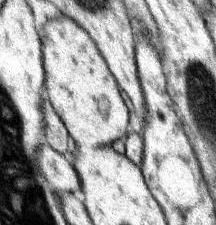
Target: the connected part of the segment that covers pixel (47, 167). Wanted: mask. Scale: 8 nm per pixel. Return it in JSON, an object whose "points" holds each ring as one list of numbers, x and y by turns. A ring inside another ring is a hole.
{"points":[[44,144,38,150,36,162,39,163,40,172,44,174,56,193,74,193,81,189,80,176,73,164,52,147]]}

